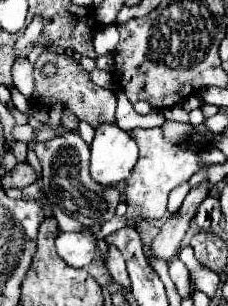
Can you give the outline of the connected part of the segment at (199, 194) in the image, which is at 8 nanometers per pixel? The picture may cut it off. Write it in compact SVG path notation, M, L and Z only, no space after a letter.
M202 182L200 186L192 188L188 192L188 196L184 198L182 206L178 212L170 214L170 218L166 220L166 224L162 226L160 234L156 236L156 240L152 242L152 254L170 262L176 252L178 252L178 246L180 246L180 240L184 238L198 206L208 198L208 184Z

